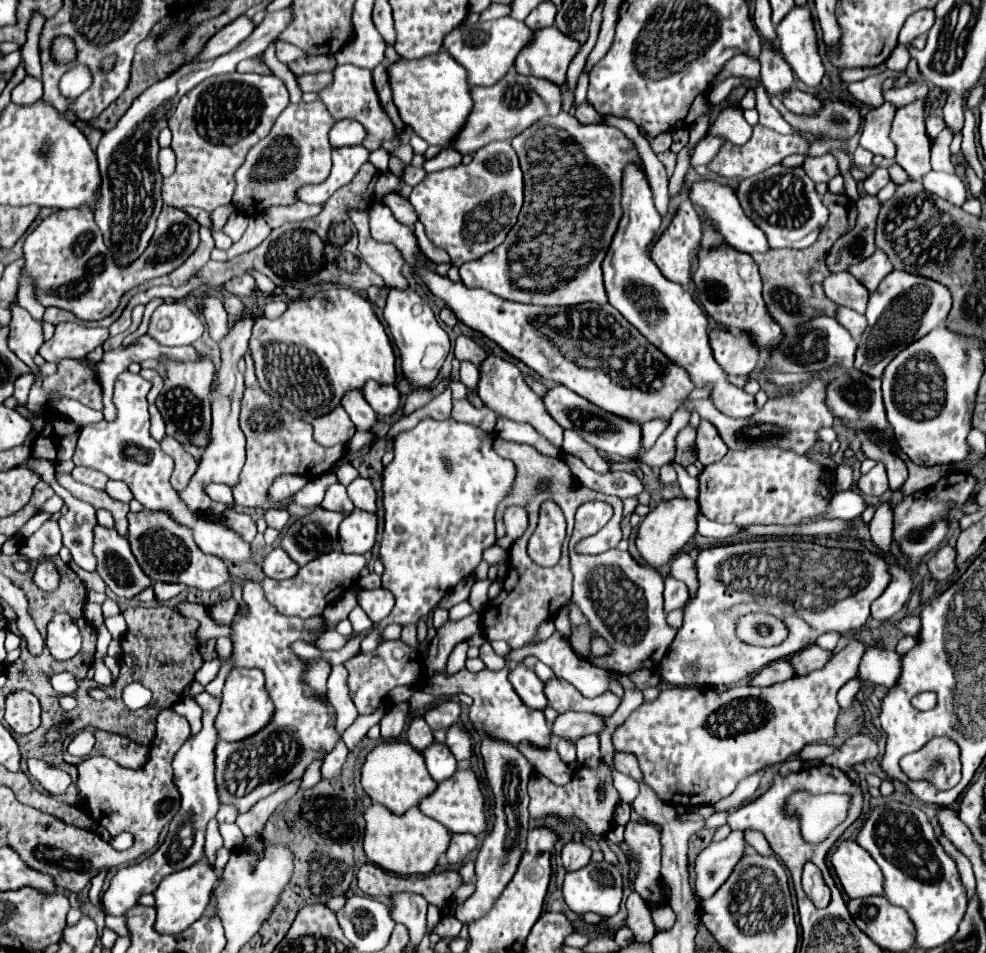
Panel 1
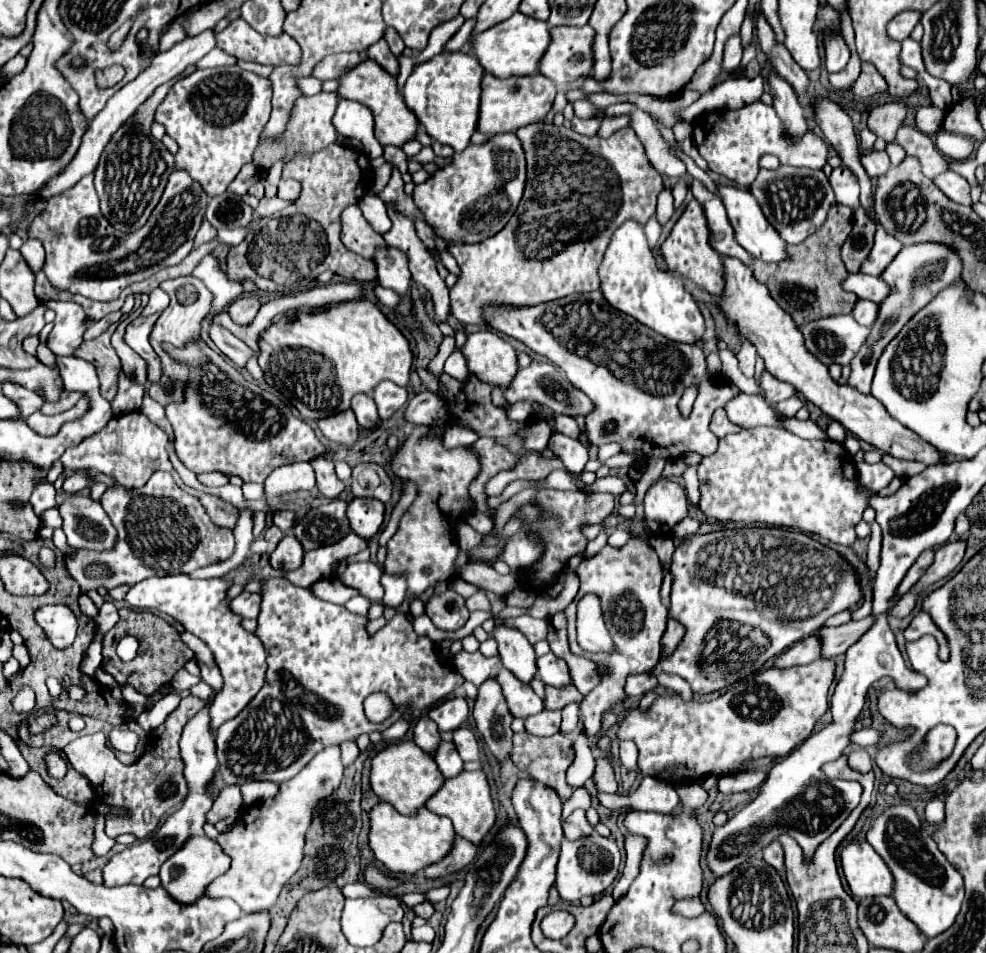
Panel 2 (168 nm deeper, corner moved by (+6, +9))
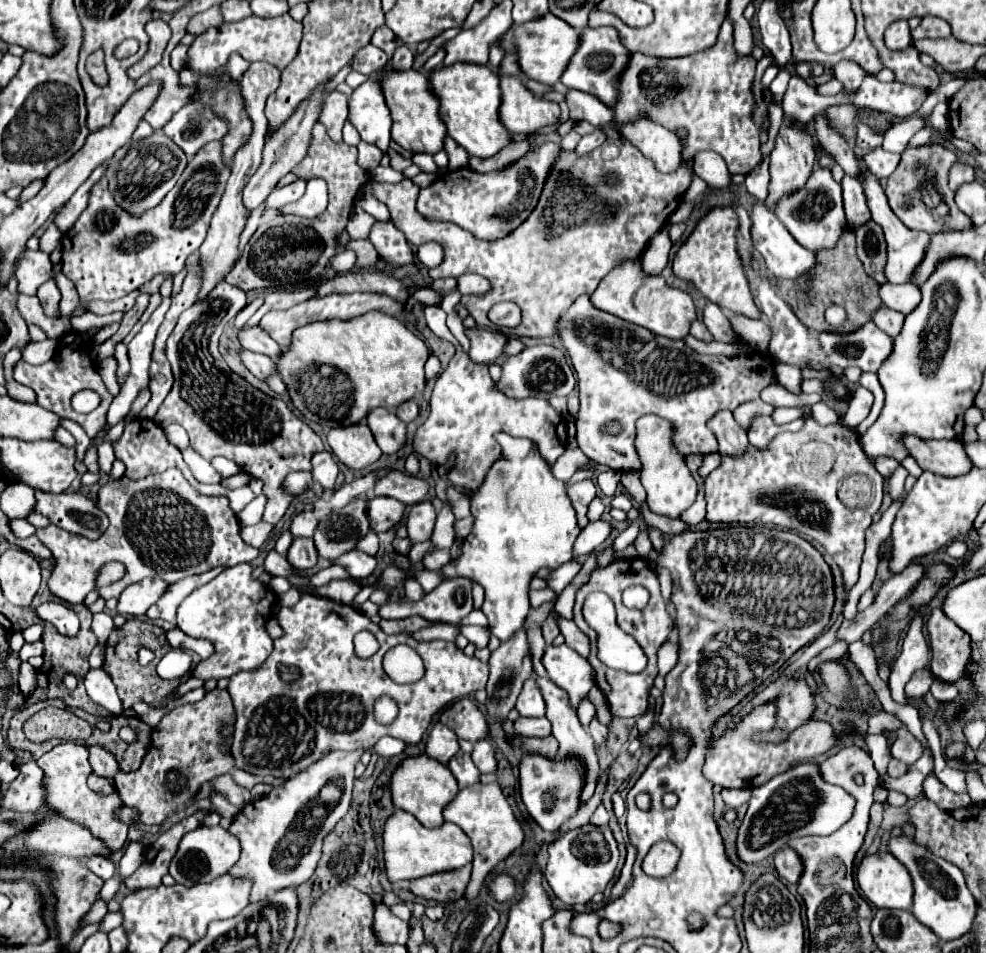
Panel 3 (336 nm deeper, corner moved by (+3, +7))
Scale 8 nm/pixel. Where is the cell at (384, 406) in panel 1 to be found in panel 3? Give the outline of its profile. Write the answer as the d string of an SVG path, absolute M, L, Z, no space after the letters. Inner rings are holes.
M413 399L401 403L397 409L395 409L395 415L405 421L405 423L411 423L415 417L417 417L417 403Z

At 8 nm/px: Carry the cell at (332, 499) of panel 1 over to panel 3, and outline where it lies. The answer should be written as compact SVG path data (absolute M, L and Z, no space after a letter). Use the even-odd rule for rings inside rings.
M327 451L317 453L317 455L313 455L311 463L313 463L313 479L323 489L335 489L335 479L339 475L339 467L337 467L337 461L333 459L333 455Z

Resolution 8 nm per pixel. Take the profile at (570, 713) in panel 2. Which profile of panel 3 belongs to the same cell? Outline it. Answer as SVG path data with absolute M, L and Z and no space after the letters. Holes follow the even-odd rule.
M563 643L559 647L549 645L545 649L543 665L549 673L549 679L557 683L559 689L567 691L569 705L573 709L579 709L581 701L587 697L589 689L595 685L593 669L589 661Z

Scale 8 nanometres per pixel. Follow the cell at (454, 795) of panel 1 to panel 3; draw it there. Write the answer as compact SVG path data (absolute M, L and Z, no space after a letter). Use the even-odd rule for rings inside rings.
M475 783L473 787L461 789L457 797L445 807L443 811L445 821L451 821L459 825L465 835L471 839L473 845L473 875L471 883L467 887L467 897L475 897L479 893L479 887L483 879L489 875L489 871L503 861L511 851L521 847L523 843L523 829L519 821L515 819L499 783Z

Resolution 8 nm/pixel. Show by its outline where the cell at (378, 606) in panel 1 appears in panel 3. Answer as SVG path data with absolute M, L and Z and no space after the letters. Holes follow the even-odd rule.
M355 549L345 553L345 555L341 555L341 557L337 557L335 563L343 565L355 579L367 579L375 571L375 567L377 567L375 557L365 555L361 551L355 551Z

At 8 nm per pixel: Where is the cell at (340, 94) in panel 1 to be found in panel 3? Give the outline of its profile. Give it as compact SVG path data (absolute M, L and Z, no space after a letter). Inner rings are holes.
M381 69L373 75L373 79L381 85L385 103L391 111L393 127L391 127L391 139L401 145L407 151L419 153L437 153L443 147L445 139L445 125L439 123L437 119L437 99L429 91L429 81L427 75L407 69L407 71L393 71L393 69Z

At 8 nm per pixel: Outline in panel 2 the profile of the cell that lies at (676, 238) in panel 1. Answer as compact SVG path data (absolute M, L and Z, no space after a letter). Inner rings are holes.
M692 199L686 207L686 211L682 213L682 217L678 219L678 223L674 225L670 237L664 241L662 245L662 257L666 259L666 265L670 271L678 271L684 279L696 283L698 287L706 289L708 293L712 293L716 299L722 299L724 295L724 267L722 267L722 257L712 249L710 245L710 227L704 215L702 205Z

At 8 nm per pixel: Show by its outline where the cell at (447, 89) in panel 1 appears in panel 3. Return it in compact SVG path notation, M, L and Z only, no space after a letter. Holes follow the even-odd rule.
M455 63L449 67L437 67L429 73L429 89L437 95L439 119L445 123L447 135L455 139L457 145L461 145L469 155L485 159L511 141L509 131L505 131L497 119L497 107L501 103L499 79L487 65Z

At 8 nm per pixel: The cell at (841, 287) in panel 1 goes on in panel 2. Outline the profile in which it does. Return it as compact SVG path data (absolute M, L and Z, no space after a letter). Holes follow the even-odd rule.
M864 273L850 275L842 281L842 287L856 293L860 299L870 299L874 303L884 301L884 297L890 293L886 281L882 277L866 277Z

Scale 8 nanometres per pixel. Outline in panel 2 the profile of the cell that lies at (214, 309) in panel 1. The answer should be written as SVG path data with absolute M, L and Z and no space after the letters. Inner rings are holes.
M212 325L210 327L210 337L216 343L216 347L228 357L232 359L238 367L246 367L248 359L258 357L256 351L252 351L244 341L240 341L238 337L234 337L230 331L226 331L220 325Z

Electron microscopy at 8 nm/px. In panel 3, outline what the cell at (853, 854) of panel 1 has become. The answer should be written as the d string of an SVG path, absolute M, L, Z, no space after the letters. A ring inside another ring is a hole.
M887 851L865 855L857 867L857 885L875 907L909 909L913 883L905 867Z

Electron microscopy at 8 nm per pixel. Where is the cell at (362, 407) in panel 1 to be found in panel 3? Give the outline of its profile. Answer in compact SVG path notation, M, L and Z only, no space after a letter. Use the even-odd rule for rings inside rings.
M371 409L367 415L367 425L385 455L393 455L405 445L405 423L401 423L389 409Z

